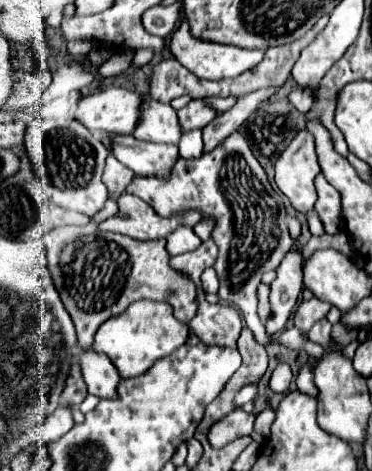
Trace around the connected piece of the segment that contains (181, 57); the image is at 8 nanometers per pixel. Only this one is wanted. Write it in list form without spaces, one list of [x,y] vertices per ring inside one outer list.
[[[183,21],[179,25],[179,29],[171,35],[168,46],[169,51],[174,55],[185,69],[189,69],[195,77],[199,79],[225,79],[225,77],[237,77],[249,69],[253,69],[261,59],[263,59],[263,51],[251,51],[251,49],[241,49],[241,47],[231,47],[231,45],[223,45],[210,41],[203,41],[191,35],[187,21]]]

